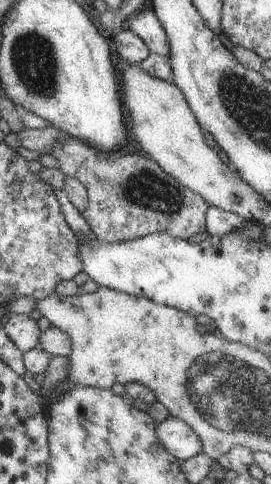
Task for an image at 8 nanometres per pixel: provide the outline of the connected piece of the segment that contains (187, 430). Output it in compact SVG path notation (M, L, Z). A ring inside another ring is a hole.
M172 415L157 425L157 436L163 446L182 462L202 452L203 445L197 433L185 421Z

